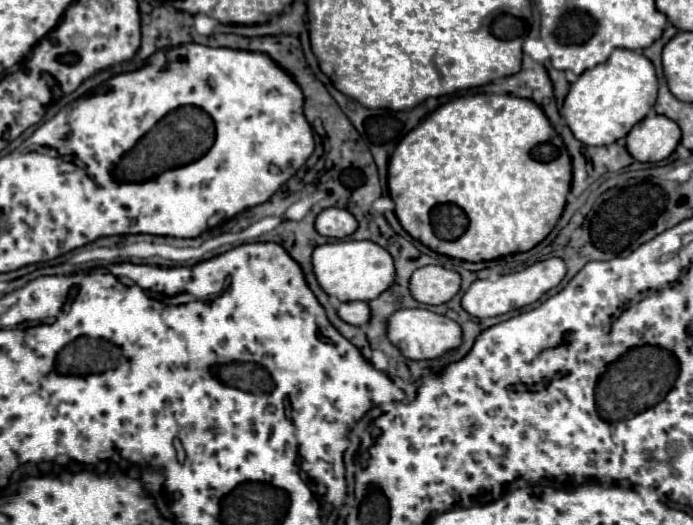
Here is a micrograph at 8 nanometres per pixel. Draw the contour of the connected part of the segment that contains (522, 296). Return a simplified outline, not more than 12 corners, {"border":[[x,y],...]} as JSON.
{"border":[[561,258],[475,280],[461,306],[475,318],[537,302],[565,278]]}

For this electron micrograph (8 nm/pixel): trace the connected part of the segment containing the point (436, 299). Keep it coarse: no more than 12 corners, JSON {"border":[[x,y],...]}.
{"border":[[443,266],[411,274],[409,290],[421,304],[445,304],[461,276]]}

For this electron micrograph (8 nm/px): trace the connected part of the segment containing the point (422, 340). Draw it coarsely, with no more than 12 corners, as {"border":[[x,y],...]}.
{"border":[[431,310],[387,318],[405,358],[429,360],[461,344],[461,328]]}

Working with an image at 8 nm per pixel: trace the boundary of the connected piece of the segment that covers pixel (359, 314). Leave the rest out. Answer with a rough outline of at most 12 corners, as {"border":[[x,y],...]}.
{"border":[[343,302],[337,314],[347,324],[367,324],[367,302]]}

